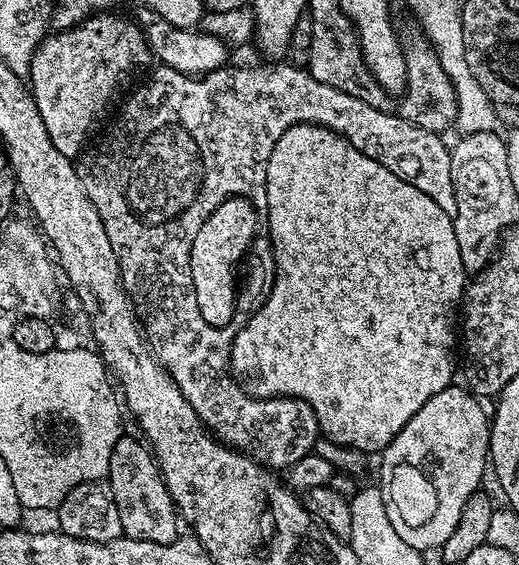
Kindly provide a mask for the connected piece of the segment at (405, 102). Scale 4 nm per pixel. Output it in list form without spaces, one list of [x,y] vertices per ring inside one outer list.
[[[413,30],[408,37],[406,35],[403,37],[402,43],[406,58],[408,87],[399,97],[401,100],[398,115],[422,126],[422,130],[447,133],[447,128],[451,129],[455,125],[458,110],[454,82],[450,82],[446,70],[442,70],[442,62],[438,62],[438,54],[433,50],[428,39],[424,37],[423,32]]]

